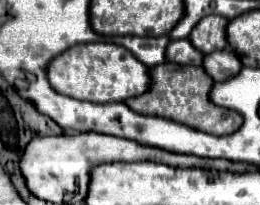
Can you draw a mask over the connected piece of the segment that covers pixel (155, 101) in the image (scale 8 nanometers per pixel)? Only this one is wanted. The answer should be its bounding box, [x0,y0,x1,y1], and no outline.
[127,62,243,136]

